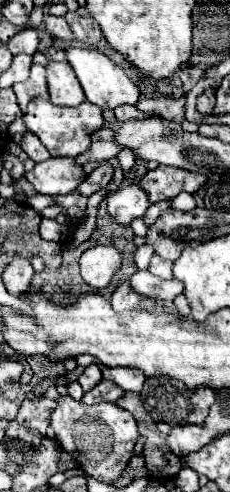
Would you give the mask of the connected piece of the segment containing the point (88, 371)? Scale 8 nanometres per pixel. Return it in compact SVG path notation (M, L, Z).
M89 364L89 366L83 370L83 374L79 376L77 382L81 384L83 392L89 392L95 384L101 382L101 370L99 370L99 366L97 366L97 364Z

